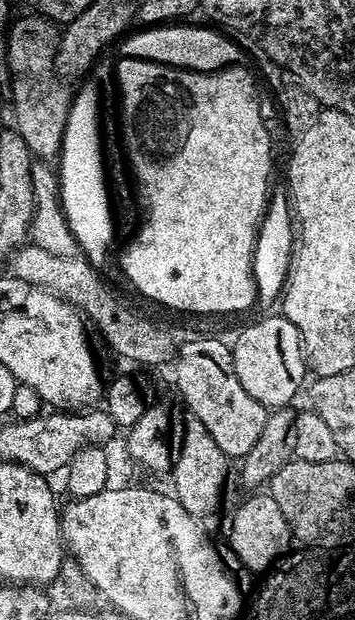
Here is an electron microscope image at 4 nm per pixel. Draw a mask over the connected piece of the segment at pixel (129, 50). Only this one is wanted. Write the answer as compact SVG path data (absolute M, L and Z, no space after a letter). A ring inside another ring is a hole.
M166 24L151 26L140 29L139 33L130 33L121 43L121 53L126 59L138 59L156 61L159 64L167 64L171 67L185 68L188 71L213 72L222 71L226 67L232 67L242 60L241 52L238 48L240 45L224 33L217 33L207 28L199 28L197 26L185 26L186 24Z

